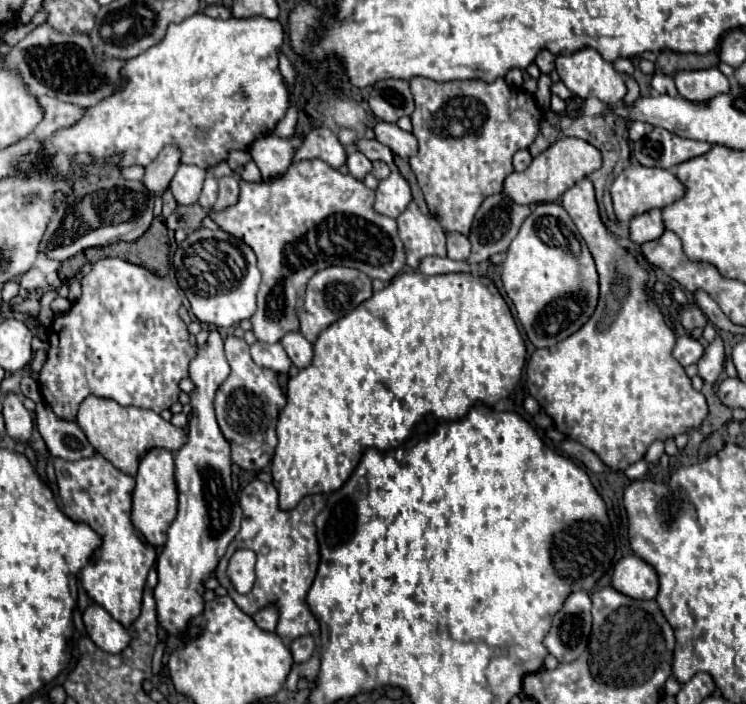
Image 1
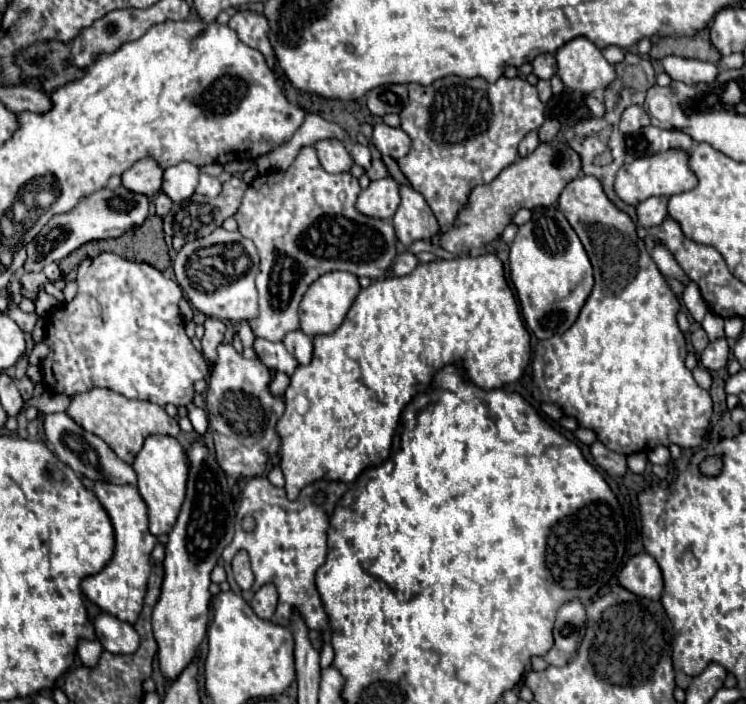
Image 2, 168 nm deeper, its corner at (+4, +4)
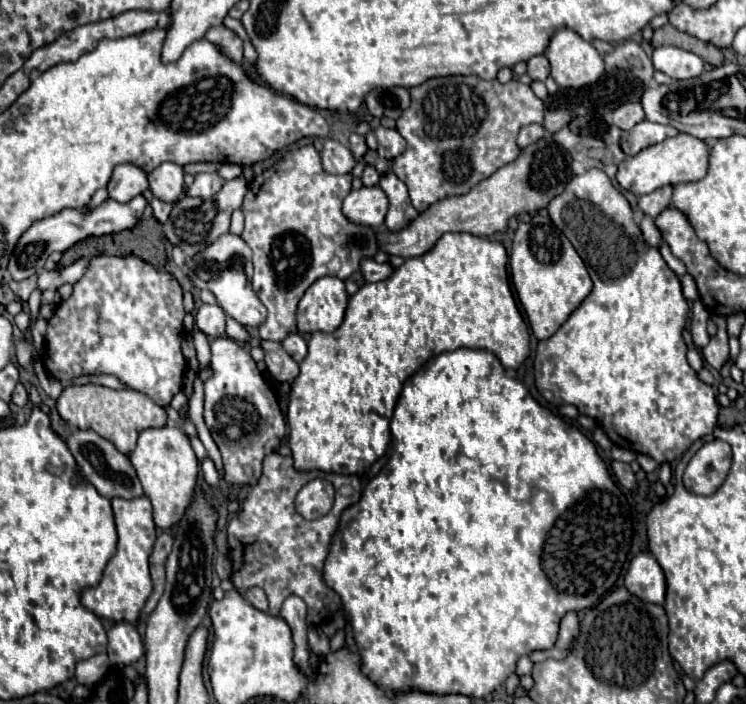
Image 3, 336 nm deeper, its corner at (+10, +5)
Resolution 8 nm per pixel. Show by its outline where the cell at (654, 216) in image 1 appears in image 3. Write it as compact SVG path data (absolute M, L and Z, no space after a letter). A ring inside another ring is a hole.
M664 186L664 188L658 188L650 194L644 194L638 198L638 208L644 212L644 214L650 214L652 218L656 218L664 208L668 208L672 204L672 186Z

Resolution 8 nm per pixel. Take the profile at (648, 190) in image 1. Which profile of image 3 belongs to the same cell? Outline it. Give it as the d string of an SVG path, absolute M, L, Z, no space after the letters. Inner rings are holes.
M676 134L674 138L668 138L660 144L648 146L636 156L626 158L618 166L618 182L624 190L634 192L636 196L650 194L656 188L662 188L666 184L680 184L680 182L694 182L706 176L708 170L708 148L710 144L706 140L700 140L692 134Z

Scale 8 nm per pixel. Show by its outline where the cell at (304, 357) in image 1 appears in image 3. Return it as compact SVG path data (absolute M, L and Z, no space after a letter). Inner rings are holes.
M292 332L292 334L288 334L284 340L282 340L282 346L284 346L284 350L296 360L296 362L302 362L304 360L304 356L306 356L306 340L302 338L302 334L298 334L298 332Z

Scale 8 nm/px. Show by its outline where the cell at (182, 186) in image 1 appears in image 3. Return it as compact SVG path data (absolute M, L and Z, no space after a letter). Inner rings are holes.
M164 162L148 174L152 194L168 204L174 204L184 190L184 170L178 164Z

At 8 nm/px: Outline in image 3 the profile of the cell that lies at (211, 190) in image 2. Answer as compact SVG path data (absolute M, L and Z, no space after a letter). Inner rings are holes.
M202 172L202 174L196 174L194 184L190 186L190 190L186 194L188 196L200 196L200 198L208 200L224 186L224 182L226 180L218 172Z

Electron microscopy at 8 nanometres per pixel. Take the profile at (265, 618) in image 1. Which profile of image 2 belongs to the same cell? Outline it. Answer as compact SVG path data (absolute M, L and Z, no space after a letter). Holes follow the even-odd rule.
M264 585L256 591L254 599L250 601L250 607L254 609L254 613L260 617L260 619L270 619L276 611L276 605L278 605L278 591L274 585Z

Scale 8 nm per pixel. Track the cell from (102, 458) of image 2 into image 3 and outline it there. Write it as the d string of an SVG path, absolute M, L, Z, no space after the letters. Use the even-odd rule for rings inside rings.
M74 430L70 434L70 438L66 440L72 456L76 458L78 462L78 470L80 474L94 484L94 488L106 496L106 498L126 498L126 500L132 500L132 498L140 498L144 496L144 490L140 486L140 480L136 476L136 470L132 468L132 462L126 454L118 452L116 446L112 442L108 442L106 438L98 436L96 432L92 430Z

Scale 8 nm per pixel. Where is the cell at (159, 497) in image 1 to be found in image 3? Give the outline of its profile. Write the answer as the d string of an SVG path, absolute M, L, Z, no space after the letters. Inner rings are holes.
M178 426L148 428L140 432L138 446L130 454L130 460L138 472L144 494L154 506L156 526L168 530L170 526L178 524L180 516L184 516L184 508L188 508L188 500L192 500L194 496L194 488L198 482L198 460L186 432Z

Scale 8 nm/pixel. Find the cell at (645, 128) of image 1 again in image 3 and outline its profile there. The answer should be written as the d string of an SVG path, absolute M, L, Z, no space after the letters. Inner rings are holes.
M638 102L624 104L624 106L616 108L612 114L612 124L622 128L622 130L630 130L634 124L638 124L642 120L644 120L644 110Z

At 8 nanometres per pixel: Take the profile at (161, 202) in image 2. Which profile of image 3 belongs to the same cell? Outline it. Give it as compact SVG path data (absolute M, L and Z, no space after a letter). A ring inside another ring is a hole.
M154 198L154 200L150 202L150 206L152 206L152 210L154 210L154 218L156 218L158 222L164 222L164 220L168 220L168 216L170 216L170 210L172 210L172 206L170 206L170 204L166 204L166 202L162 202L162 200Z

